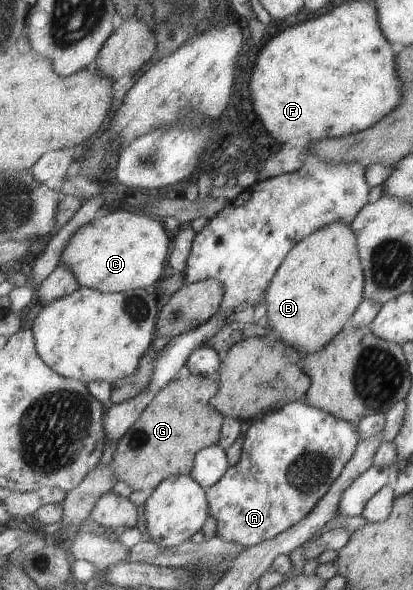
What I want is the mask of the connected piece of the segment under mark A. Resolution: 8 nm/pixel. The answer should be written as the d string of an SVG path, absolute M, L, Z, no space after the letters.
M305 400L288 403L284 408L265 414L251 423L244 437L240 460L207 490L209 514L217 520L218 536L247 547L278 536L312 512L341 476L345 466L353 460L362 440L358 427L353 423L339 419Z

